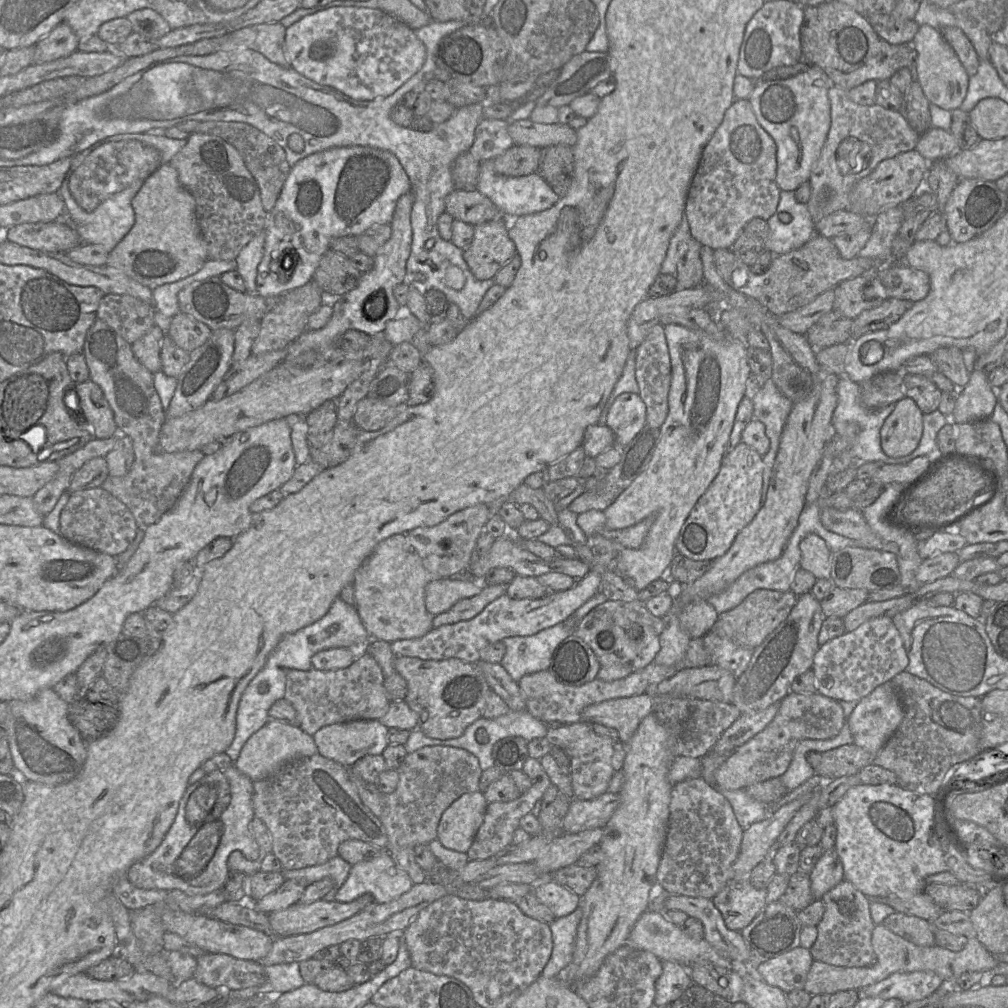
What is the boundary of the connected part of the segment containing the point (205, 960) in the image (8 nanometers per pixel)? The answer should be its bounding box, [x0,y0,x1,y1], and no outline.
[193,953,267,991]

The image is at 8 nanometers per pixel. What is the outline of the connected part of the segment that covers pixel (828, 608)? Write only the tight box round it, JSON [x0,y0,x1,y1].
[820,586,869,618]

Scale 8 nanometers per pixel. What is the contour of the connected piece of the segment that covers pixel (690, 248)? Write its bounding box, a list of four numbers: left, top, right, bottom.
[675,237,704,289]

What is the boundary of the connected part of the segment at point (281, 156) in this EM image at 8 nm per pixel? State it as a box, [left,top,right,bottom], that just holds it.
[194,122,291,213]

